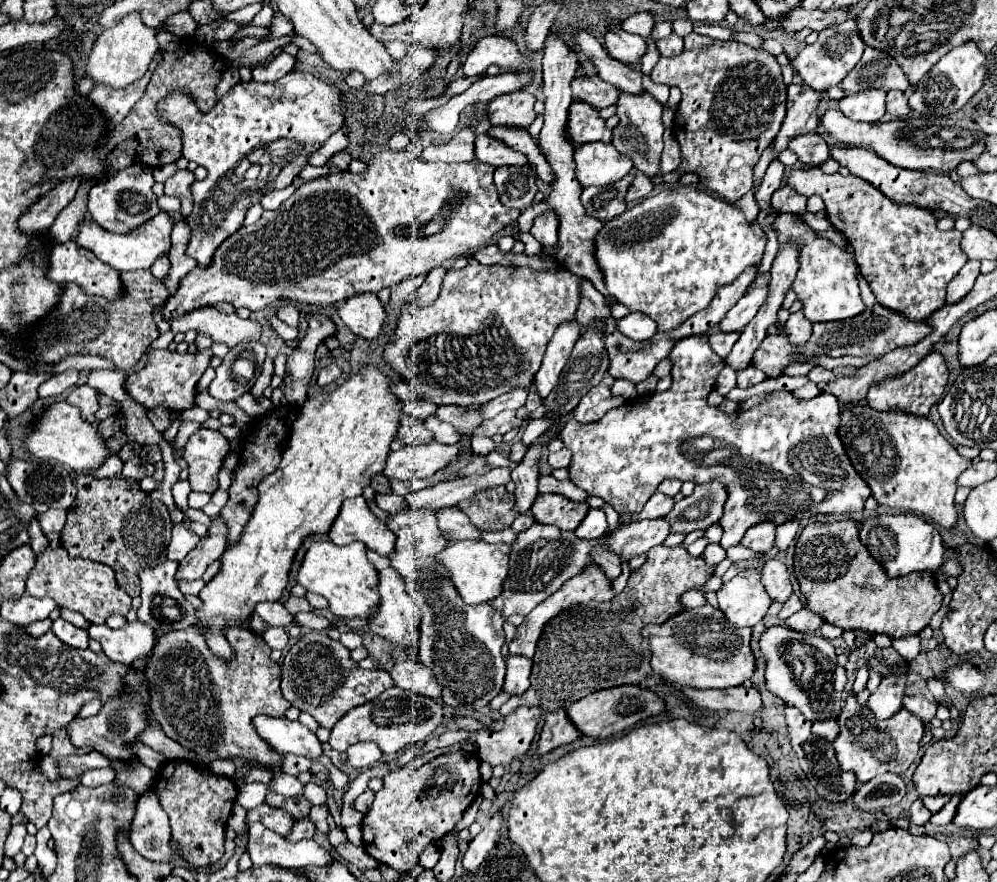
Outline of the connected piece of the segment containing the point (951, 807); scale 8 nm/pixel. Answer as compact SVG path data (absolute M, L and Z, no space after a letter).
M961 795L957 797L951 797L951 801L939 811L939 813L935 813L933 817L931 817L931 825L935 825L935 827L945 827L945 825L949 825L951 823L951 819L953 819L953 813L955 813L955 807L957 807L957 801L961 799Z

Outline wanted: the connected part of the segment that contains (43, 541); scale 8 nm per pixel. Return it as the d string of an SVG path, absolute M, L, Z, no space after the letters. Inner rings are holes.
M37 515L33 517L31 525L29 525L29 545L35 553L35 557L39 557L39 553L43 553L43 549L47 549L49 545L49 539L43 535L41 527L39 527L39 521L37 521Z

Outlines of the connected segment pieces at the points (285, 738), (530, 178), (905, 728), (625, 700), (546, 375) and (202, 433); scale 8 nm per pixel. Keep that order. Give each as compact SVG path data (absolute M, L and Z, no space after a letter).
M257 715L253 727L267 745L279 755L303 755L307 759L317 759L321 755L321 743L305 725L299 721L289 721L287 717L269 717Z
M507 165L495 169L495 187L499 191L499 199L507 207L515 207L519 211L527 209L537 193L535 171L531 165Z
M851 695L839 715L839 727L841 733L835 739L833 747L837 753L837 761L843 771L853 771L859 783L867 783L873 777L881 773L903 773L917 757L919 753L919 743L925 735L921 721L907 709L901 709L895 713L895 717L887 721L879 721L873 717L873 713L865 707L859 707L855 703L855 697Z
M621 685L583 697L583 701L577 701L567 709L567 717L581 735L593 739L609 739L631 729L643 719L657 715L659 711L663 711L663 701L655 693L651 693L649 689L641 689L637 685Z
M565 321L563 325L557 325L557 329L547 345L543 363L535 375L535 385L537 385L537 391L541 397L547 397L551 393L551 389L557 385L559 375L567 363L567 357L571 355L573 343L577 341L579 333L581 333L581 327L577 321Z
M199 429L185 447L185 461L189 465L189 483L193 491L215 489L221 461L229 451L229 441L215 429Z

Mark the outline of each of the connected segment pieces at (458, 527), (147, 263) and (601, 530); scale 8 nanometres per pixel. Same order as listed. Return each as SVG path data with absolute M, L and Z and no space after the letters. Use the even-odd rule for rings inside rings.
M457 507L439 509L439 511L435 511L435 517L437 517L437 525L439 525L441 533L445 535L445 539L449 539L449 541L479 539L479 529L475 529L475 525L471 525L469 517L461 509L457 509Z
M159 213L159 217L149 219L145 225L141 225L139 229L133 229L131 233L107 233L107 229L103 229L97 221L91 221L91 217L85 217L77 227L75 243L79 247L89 249L91 253L95 253L95 257L99 257L103 263L111 265L117 271L149 269L153 261L171 247L171 229L173 229L173 223L167 213Z
M589 509L587 517L575 529L575 535L581 539L599 539L607 533L607 515L603 509Z

